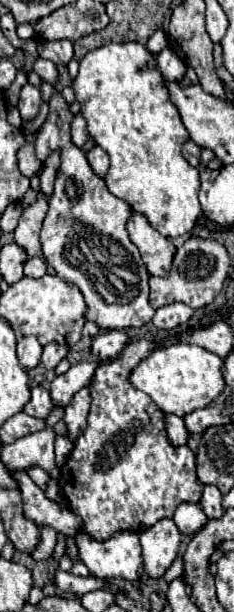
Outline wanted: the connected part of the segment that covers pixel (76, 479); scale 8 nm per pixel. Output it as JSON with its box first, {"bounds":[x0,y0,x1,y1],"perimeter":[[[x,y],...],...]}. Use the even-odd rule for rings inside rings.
{"bounds":[59,333,203,541],"perimeter":[[[177,333],[167,335],[161,341],[149,341],[149,339],[137,339],[127,345],[127,349],[121,353],[121,357],[109,365],[101,365],[95,371],[93,377],[93,409],[89,409],[87,427],[81,431],[81,435],[75,441],[73,451],[69,453],[69,459],[61,467],[59,487],[61,495],[77,517],[81,517],[83,525],[81,531],[93,537],[95,541],[109,539],[115,531],[135,531],[141,533],[155,525],[159,519],[173,517],[179,503],[199,503],[203,485],[197,483],[195,477],[195,453],[185,447],[175,447],[169,443],[167,431],[165,431],[165,413],[149,401],[149,395],[141,393],[139,389],[133,389],[129,381],[129,373],[145,359],[149,353],[157,347],[173,345],[179,341]]]}

